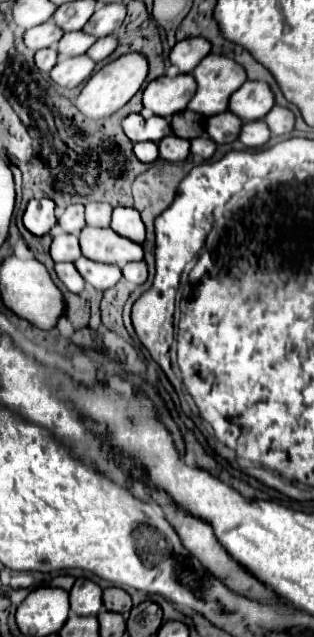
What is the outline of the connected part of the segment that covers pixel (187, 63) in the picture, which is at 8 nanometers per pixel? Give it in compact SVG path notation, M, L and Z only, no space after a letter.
M204 37L178 41L170 51L170 61L180 69L180 73L192 73L192 69L202 61L204 55L210 53L210 41Z

